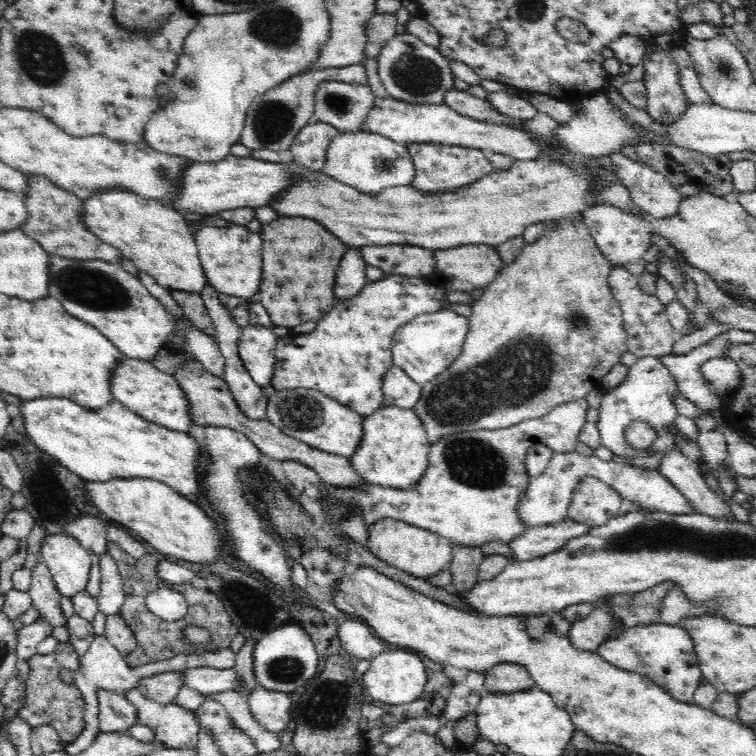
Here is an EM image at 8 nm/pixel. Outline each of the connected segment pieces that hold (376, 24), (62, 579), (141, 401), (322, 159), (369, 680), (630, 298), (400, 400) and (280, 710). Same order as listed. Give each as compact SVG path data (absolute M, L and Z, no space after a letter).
M396 14L374 15L364 25L365 43L363 44L363 59L361 65L366 66L366 60L376 59L384 45L400 31L396 24Z
M68 534L47 536L42 544L41 560L48 567L62 595L72 597L87 590L95 560L75 538Z
M120 357L113 366L109 378L109 389L113 399L120 401L128 410L147 421L166 428L188 432L191 424L187 413L187 400L178 381L170 374L160 371L152 360Z
M309 122L290 146L296 166L322 171L327 160L328 145L338 133L339 131L329 124Z
M408 650L384 651L371 662L370 669L363 675L365 690L374 701L383 702L386 707L409 704L420 698L426 684L426 668L420 655Z
M614 266L609 276L611 292L614 294L615 300L620 303L623 312L628 350L636 354L638 358L648 355L663 357L672 354L676 336L667 317L667 307L660 303L654 294L647 294L642 290L638 278L638 275L634 275L621 266Z
M392 366L384 374L383 406L397 406L404 409L412 409L418 402L421 393L421 385L414 382L401 368Z
M256 685L248 695L248 707L254 720L270 732L284 730L290 717L291 694L272 692Z

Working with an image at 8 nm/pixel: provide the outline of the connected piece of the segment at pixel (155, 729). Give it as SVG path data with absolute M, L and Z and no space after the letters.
M137 686L124 689L121 696L136 707L137 722L152 730L153 742L167 749L197 748L200 728L194 712L179 708L174 702L169 706L159 706L145 698Z

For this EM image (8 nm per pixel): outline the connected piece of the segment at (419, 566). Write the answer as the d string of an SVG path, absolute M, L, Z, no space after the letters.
M386 518L376 522L368 528L368 548L381 561L395 566L398 570L411 574L414 578L434 578L440 571L450 567L452 562L452 546L450 540L442 538L432 531L421 529L418 526L406 524L399 520Z

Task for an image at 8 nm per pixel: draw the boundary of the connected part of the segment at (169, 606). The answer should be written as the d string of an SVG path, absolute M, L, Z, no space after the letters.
M166 588L148 594L147 607L152 614L165 619L178 619L188 614L185 596Z

